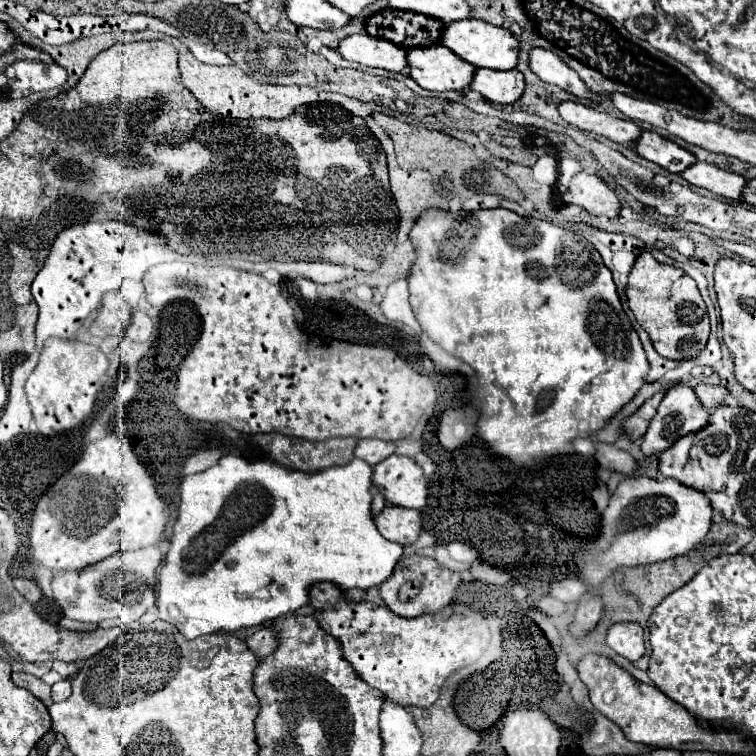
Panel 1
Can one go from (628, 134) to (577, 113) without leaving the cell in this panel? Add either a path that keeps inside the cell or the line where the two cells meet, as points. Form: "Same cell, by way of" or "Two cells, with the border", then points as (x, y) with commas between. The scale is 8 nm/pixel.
Same cell, by way of (628, 135)

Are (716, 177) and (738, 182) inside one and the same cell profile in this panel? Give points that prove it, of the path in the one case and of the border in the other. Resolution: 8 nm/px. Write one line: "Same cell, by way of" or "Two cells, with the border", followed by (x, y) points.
Same cell, by way of (727, 178)

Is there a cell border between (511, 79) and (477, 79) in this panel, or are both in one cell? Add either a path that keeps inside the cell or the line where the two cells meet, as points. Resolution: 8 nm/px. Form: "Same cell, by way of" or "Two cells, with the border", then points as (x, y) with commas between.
Same cell, by way of (494, 83)

